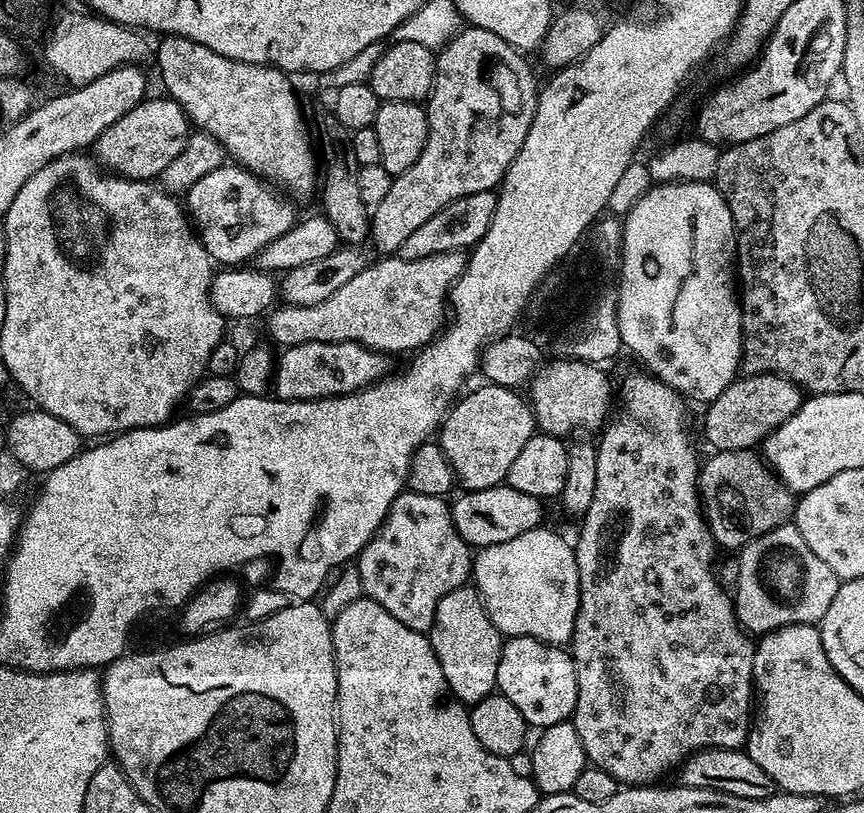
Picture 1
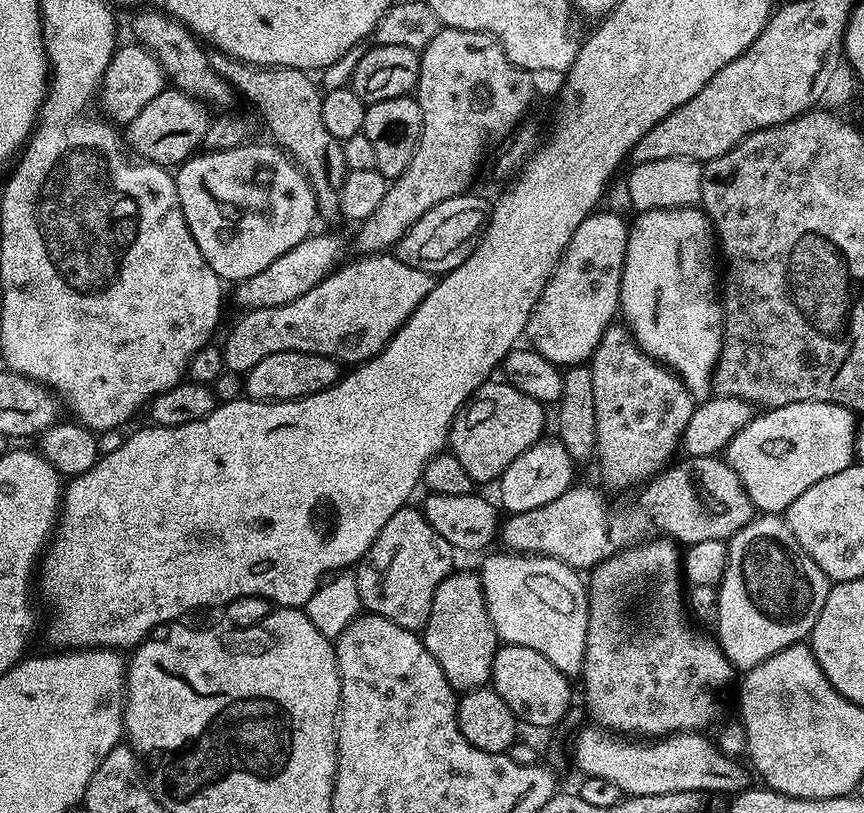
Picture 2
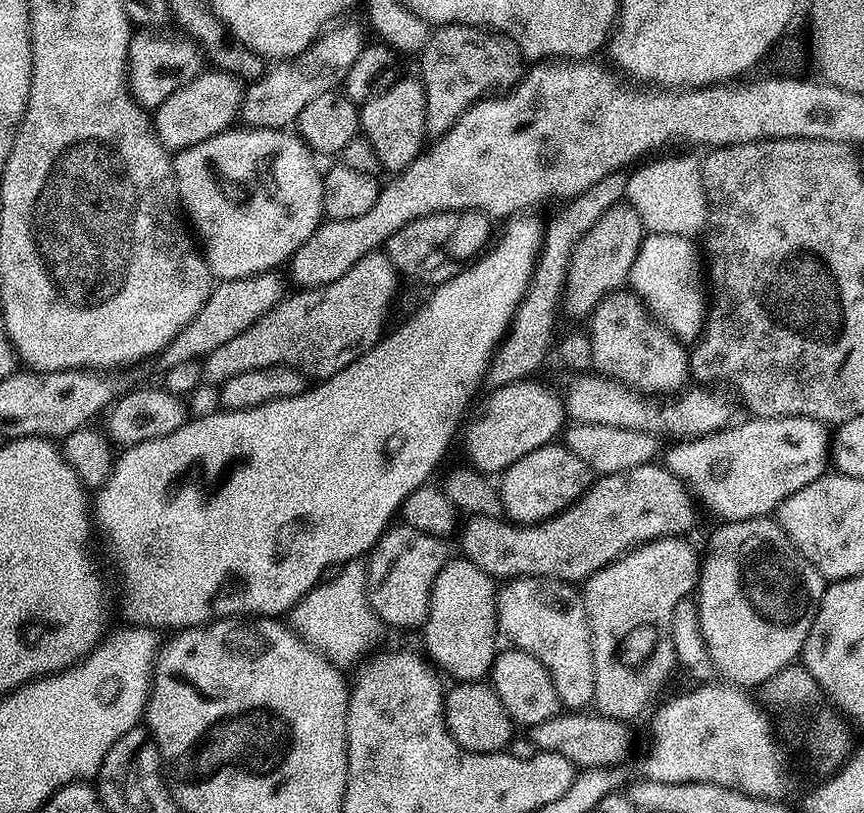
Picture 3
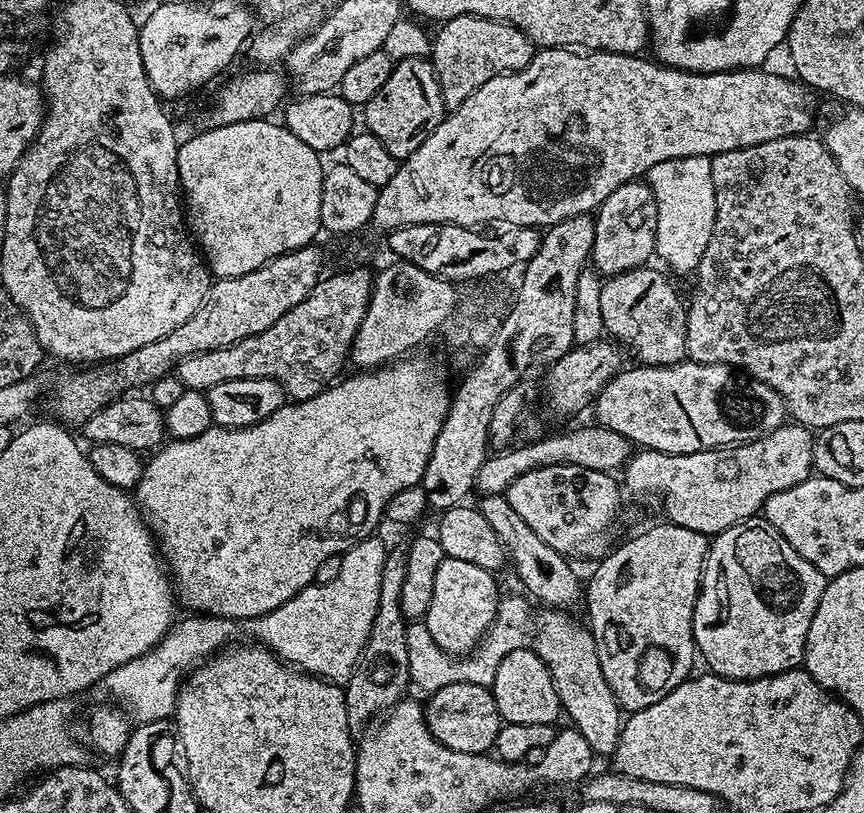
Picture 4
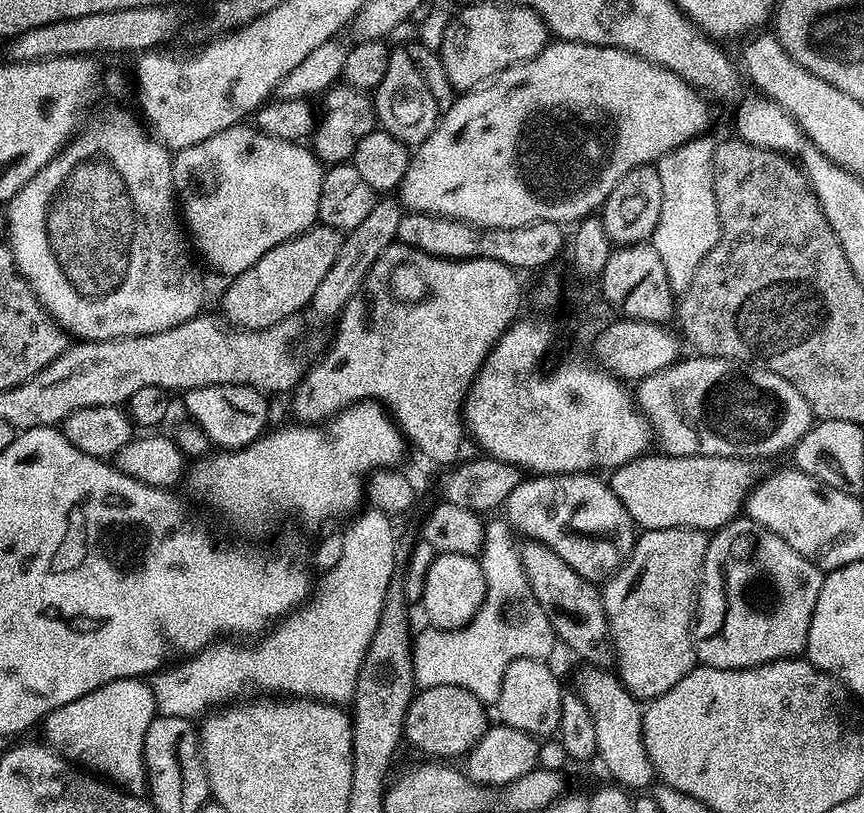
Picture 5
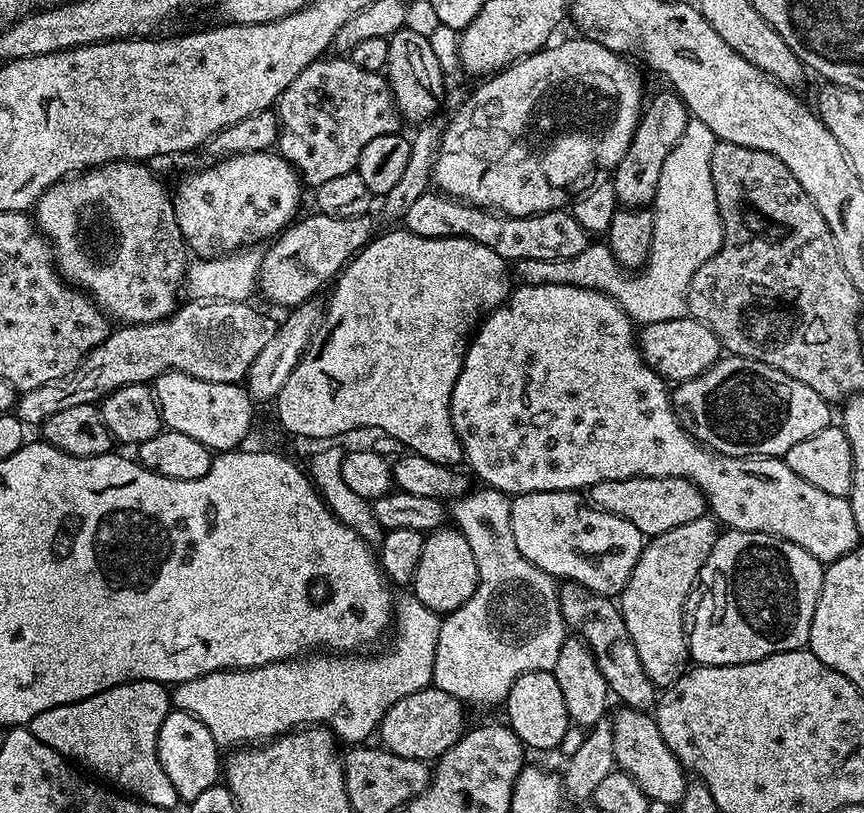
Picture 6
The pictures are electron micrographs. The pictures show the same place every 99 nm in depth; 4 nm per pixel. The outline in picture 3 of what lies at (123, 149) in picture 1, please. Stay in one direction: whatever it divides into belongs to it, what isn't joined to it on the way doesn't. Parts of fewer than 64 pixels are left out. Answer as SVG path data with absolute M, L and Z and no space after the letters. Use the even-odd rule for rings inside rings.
M202 70L155 108L151 117L152 129L160 139L160 145L169 150L189 148L206 142L206 138L214 138L219 132L228 131L241 115L244 92L245 85L237 76L219 70Z

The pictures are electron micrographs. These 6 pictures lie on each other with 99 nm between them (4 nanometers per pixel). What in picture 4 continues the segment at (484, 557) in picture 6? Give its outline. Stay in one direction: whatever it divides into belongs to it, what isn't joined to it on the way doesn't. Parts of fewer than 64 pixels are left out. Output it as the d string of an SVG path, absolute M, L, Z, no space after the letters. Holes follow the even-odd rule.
M505 595L501 599L488 633L480 639L467 658L454 658L449 652L444 652L442 646L438 646L438 642L430 638L430 630L423 622L409 623L406 630L406 658L410 661L409 681L415 687L417 684L424 694L442 690L442 686L450 686L454 682L474 682L478 686L491 688L494 674L498 674L498 662L502 662L502 658L506 658L506 654L511 654L513 650L525 647L530 640L529 601L523 595L520 596Z

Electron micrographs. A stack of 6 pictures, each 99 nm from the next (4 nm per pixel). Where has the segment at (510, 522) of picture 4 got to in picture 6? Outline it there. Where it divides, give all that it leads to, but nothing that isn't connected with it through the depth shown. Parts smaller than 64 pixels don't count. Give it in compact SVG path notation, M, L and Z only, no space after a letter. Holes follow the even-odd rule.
M564 582L559 585L560 609L565 625L572 628L577 637L587 644L598 662L598 670L607 680L607 686L613 697L618 696L625 707L640 711L651 711L658 699L658 690L647 676L636 652L633 640L626 628L622 611L609 597L590 591L586 586Z

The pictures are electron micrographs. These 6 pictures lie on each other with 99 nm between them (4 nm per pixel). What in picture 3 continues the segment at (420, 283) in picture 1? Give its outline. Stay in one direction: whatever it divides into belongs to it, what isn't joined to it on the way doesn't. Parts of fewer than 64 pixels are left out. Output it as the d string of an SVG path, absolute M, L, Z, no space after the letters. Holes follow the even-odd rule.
M380 250L366 254L366 258L358 258L338 282L296 290L293 296L292 293L285 295L280 304L258 318L250 330L242 330L238 338L230 338L230 342L218 346L218 350L202 361L205 377L219 386L226 378L234 378L234 374L281 364L299 368L301 374L316 382L330 378L380 343L400 283L402 277L388 255Z

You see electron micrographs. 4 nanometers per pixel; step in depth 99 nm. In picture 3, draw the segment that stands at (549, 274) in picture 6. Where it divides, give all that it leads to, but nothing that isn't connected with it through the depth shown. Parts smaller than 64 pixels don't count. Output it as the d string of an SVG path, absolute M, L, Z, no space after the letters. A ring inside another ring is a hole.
M663 156L641 163L635 169L637 172L628 176L627 203L638 210L649 233L695 237L695 232L703 233L708 223L708 199L700 173L701 161L692 156Z

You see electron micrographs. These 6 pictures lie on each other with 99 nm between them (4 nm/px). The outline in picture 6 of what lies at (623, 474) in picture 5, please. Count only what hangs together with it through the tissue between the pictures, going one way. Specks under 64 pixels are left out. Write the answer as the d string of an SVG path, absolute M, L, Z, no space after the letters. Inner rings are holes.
M639 476L614 482L598 482L587 489L586 499L593 508L601 508L604 512L626 518L626 522L634 522L634 526L638 526L646 538L666 534L668 530L706 516L706 501L700 487L677 476Z

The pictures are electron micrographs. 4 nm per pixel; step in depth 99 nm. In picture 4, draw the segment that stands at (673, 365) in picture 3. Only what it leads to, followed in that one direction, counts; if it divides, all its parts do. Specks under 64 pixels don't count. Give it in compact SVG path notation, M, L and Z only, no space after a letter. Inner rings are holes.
M653 266L626 270L601 283L602 322L605 333L625 349L633 348L641 365L678 364L688 354L686 326L688 310L676 288Z

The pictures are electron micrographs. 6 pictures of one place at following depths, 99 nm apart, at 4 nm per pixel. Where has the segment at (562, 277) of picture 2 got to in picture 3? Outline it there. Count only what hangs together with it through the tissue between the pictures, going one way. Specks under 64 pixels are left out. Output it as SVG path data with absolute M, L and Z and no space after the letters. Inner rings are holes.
M621 202L610 210L606 210L606 214L602 214L602 218L598 218L598 222L594 222L594 226L590 229L590 234L586 234L580 239L574 254L570 258L570 266L564 283L563 315L565 317L567 315L584 316L584 318L591 317L593 310L602 302L602 298L606 298L612 292L623 289L629 283L634 260L638 258L638 250L642 246L645 235L646 229L642 218L638 214L638 210L634 210L631 204Z

